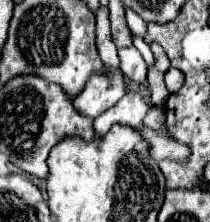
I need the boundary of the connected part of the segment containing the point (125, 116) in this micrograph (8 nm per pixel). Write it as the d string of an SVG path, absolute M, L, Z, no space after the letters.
M126 91L126 95L112 109L102 113L102 117L94 119L94 135L102 137L104 133L110 131L112 125L126 125L132 129L140 129L146 111L148 111L146 101L138 93Z

